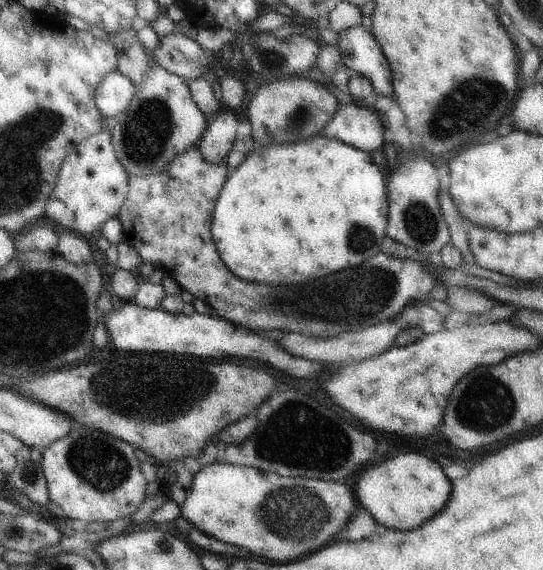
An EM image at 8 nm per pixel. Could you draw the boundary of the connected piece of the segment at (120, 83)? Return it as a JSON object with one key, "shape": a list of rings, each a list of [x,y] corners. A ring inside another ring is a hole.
{"shape":[[[118,69],[109,73],[96,88],[95,104],[104,118],[117,118],[127,110],[130,102],[137,94],[135,83]]]}

